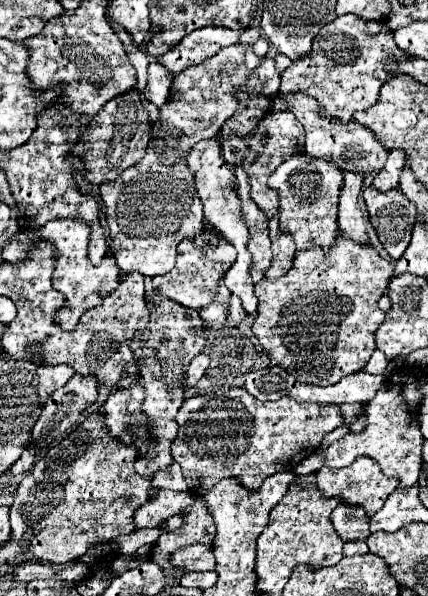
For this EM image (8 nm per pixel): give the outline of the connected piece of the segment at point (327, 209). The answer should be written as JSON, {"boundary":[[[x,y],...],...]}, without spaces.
{"boundary":[[[307,154],[293,156],[269,176],[267,186],[279,194],[279,226],[281,232],[293,236],[297,252],[311,250],[315,246],[327,252],[335,244],[343,174],[331,162],[325,162],[323,158],[309,158]]]}

